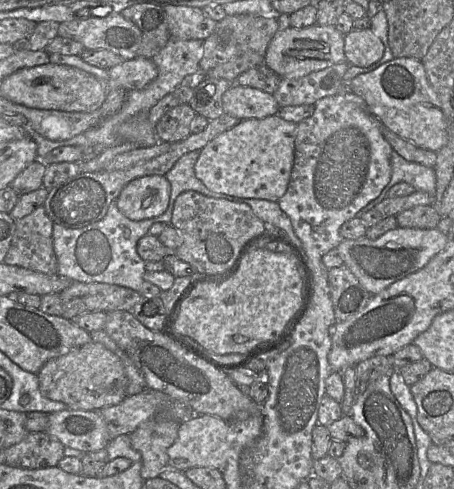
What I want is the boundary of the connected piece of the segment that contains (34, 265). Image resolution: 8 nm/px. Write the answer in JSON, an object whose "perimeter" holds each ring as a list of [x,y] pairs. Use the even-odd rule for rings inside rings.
{"perimeter":[[[43,206],[16,220],[15,232],[4,258],[8,265],[16,265],[48,275],[57,273],[57,259],[53,249],[53,221]]]}

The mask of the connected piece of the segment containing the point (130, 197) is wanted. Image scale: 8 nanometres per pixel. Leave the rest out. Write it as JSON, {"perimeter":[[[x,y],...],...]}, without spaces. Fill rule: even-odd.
{"perimeter":[[[148,175],[130,181],[120,192],[116,204],[133,221],[153,218],[169,205],[171,185],[164,175]]]}

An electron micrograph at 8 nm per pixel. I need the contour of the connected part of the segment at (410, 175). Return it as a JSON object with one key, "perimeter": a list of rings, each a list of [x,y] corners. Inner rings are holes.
{"perimeter":[[[394,149],[391,153],[391,164],[392,173],[389,183],[376,199],[371,201],[366,208],[357,214],[357,217],[361,218],[364,213],[375,208],[387,197],[389,189],[399,182],[409,183],[416,191],[422,191],[434,196],[435,202],[436,176],[434,168],[410,162],[398,154]]]}

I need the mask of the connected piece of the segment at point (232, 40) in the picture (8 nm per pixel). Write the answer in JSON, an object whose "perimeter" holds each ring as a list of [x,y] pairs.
{"perimeter":[[[254,14],[227,15],[217,22],[213,33],[203,40],[203,55],[199,63],[200,74],[247,51],[254,51],[265,57],[267,47],[278,30],[279,23],[275,18]]]}

